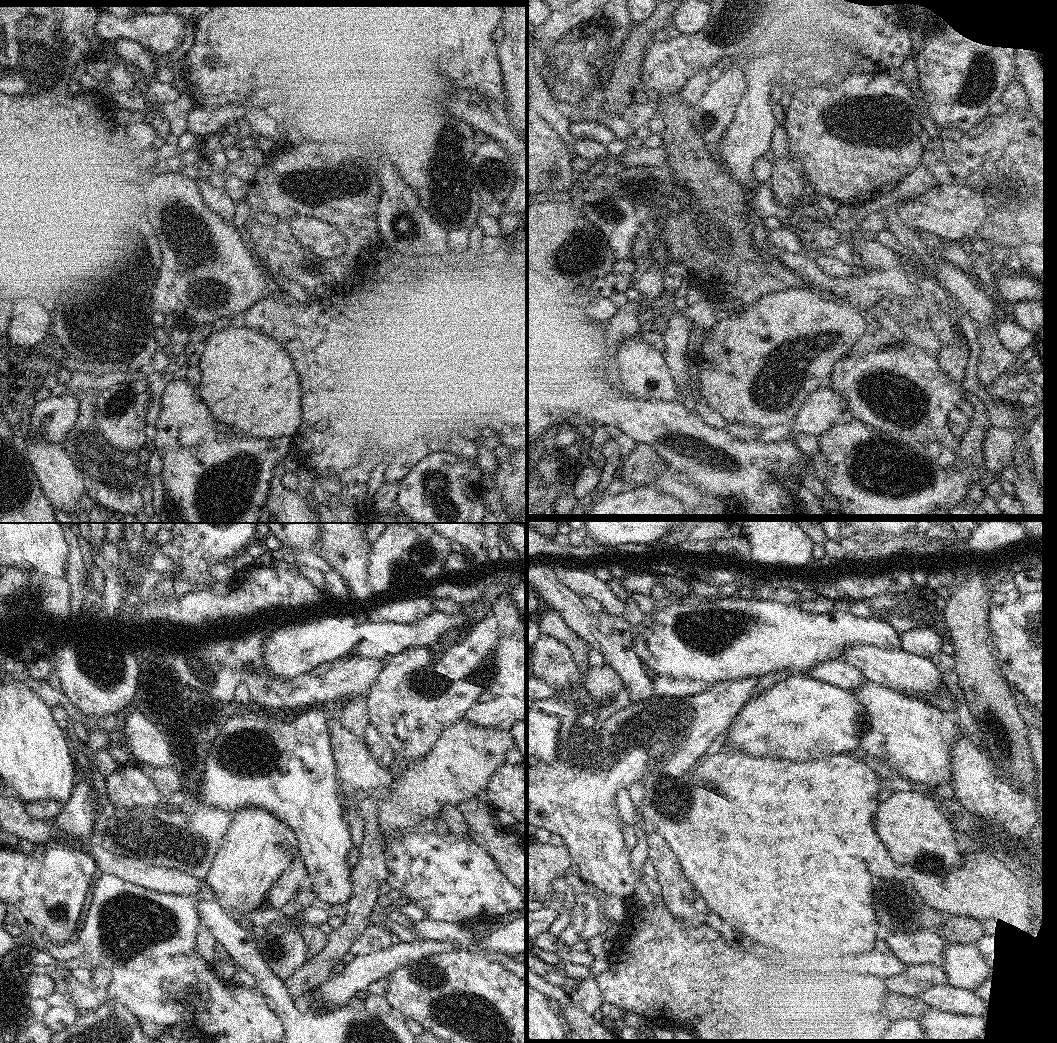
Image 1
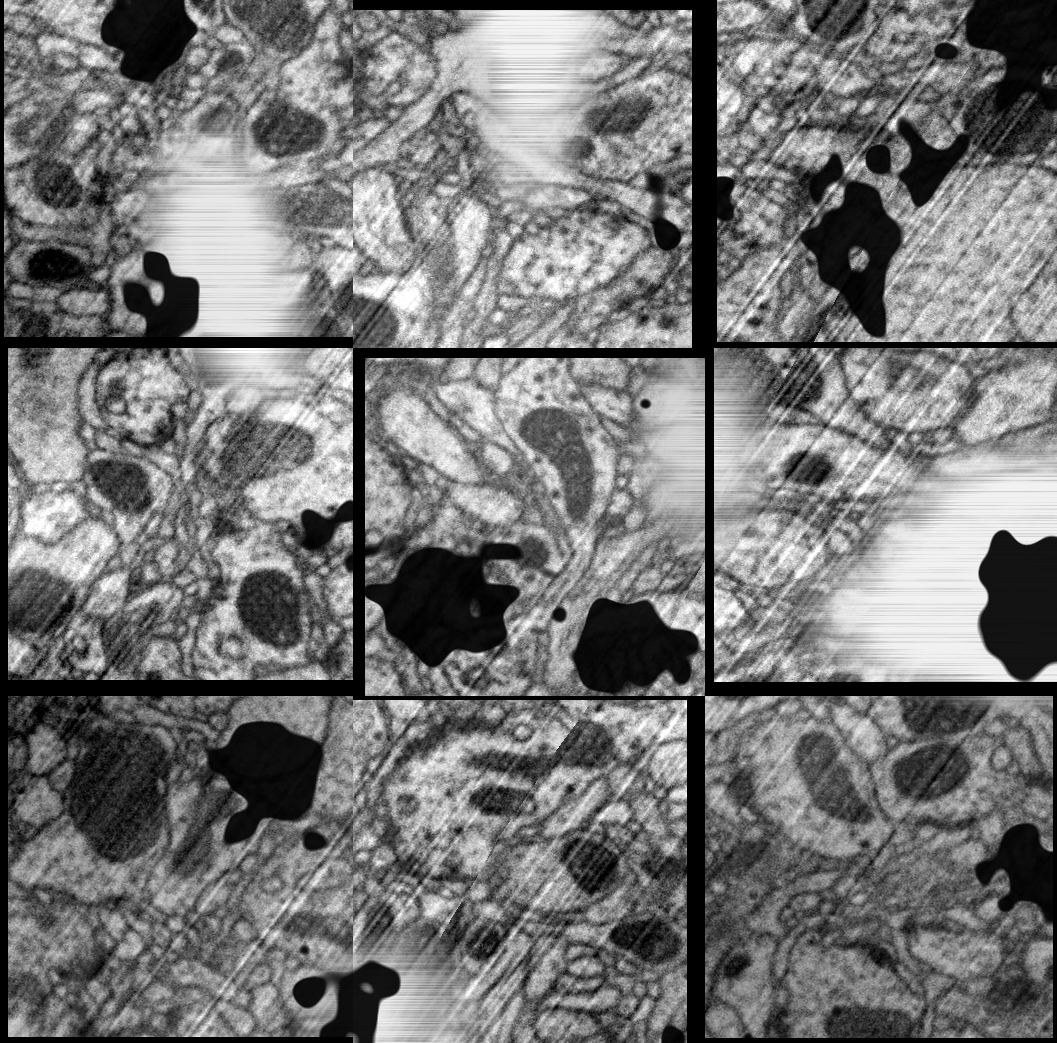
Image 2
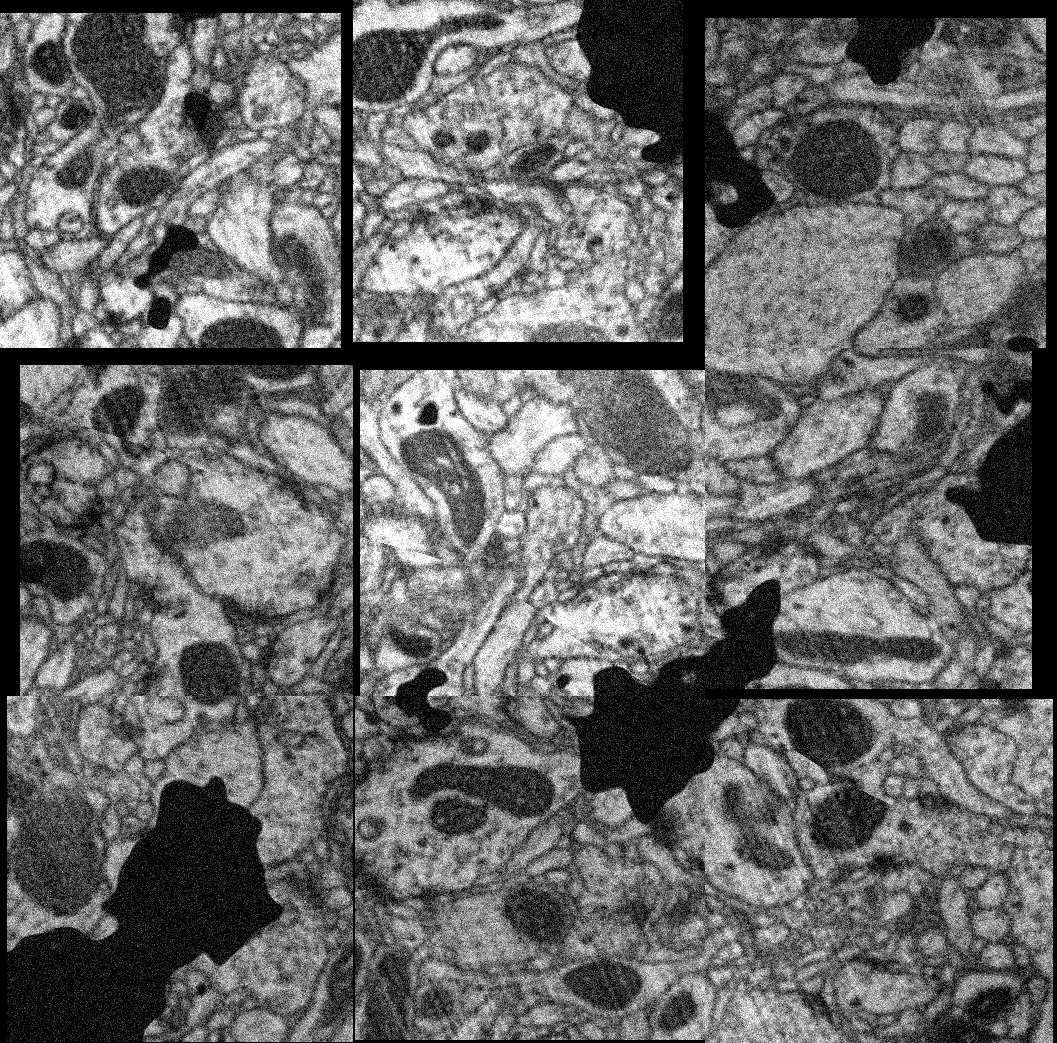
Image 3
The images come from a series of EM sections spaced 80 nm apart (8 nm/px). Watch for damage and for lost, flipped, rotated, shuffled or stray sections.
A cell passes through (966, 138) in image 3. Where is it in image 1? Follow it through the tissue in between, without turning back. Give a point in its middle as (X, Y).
(903, 1033)

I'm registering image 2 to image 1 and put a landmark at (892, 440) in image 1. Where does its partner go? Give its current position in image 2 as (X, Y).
(941, 729)

